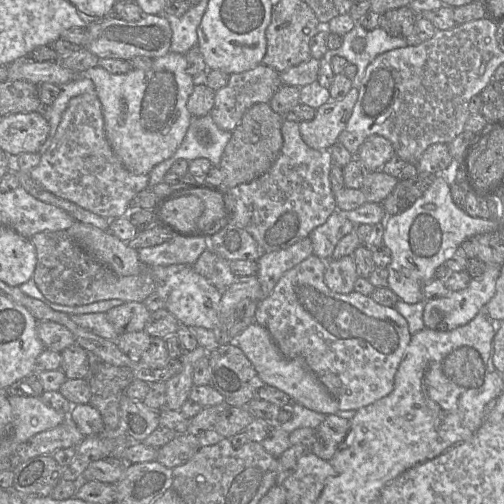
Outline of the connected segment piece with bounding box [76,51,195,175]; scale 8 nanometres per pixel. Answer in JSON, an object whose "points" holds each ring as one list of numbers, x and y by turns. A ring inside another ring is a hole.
{"points":[[169,51,154,58,148,69,131,69,126,73,114,74,96,66,83,73,76,73,93,81,101,102,106,138,124,167,134,174,149,174,156,165,176,152,186,135,193,119,187,102,195,86,193,77,186,72,186,63,185,54]]}

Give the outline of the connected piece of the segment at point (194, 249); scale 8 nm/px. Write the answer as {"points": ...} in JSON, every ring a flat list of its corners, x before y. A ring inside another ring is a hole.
{"points":[[174,236,160,245,138,249,138,256,148,266,193,265,208,248,209,239]]}

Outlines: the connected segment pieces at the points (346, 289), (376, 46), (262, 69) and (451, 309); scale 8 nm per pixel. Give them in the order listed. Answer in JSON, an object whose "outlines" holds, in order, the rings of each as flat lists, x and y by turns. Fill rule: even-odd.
{"outlines":[[[353,254,326,261,324,282,331,291,340,294,351,293,358,277]],[[356,22,353,29,343,36,343,43,340,48,329,51,329,58,340,56,357,67,357,73,351,80,352,87,359,88,365,75,367,66,380,54,390,50,408,46,405,38,392,37,380,26,373,30,365,30,359,22],[356,38,366,40,365,49,356,53,352,43]],[[263,63,245,72,230,74,227,85,215,92,210,115,220,129,232,132,252,106,258,103,269,104,281,86,280,72]],[[489,266,489,269,482,276,471,278,469,285,465,289,451,292,444,298,427,300,423,311,425,327,438,331,450,331,470,322,494,296,500,271,501,267,499,266]]]}

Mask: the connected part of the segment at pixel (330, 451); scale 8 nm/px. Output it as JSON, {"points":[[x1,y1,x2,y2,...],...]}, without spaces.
{"points":[[327,415,315,428,315,440,310,451,323,460,331,460,350,437,351,421,338,415]]}

